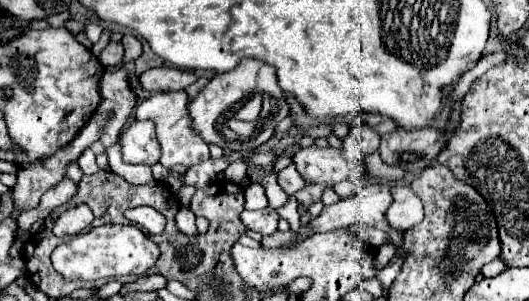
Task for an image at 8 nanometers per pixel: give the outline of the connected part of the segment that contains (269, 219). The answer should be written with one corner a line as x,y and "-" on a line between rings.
262,208
262,210
256,210
256,212
244,210
244,212
240,214
242,224
244,224
246,228
250,228
250,230
260,232
262,236
276,232
278,218
280,218
278,212
276,212
276,210
270,210
270,208

